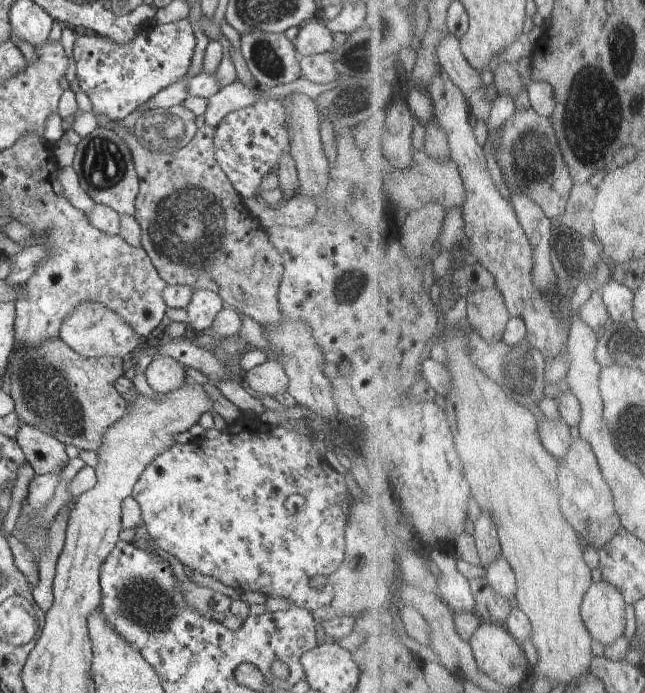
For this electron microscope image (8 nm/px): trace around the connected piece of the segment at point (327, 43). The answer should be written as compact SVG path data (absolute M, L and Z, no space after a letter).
M313 17L299 28L300 32L294 41L295 51L299 58L324 54L336 47L332 37L333 33L324 21Z

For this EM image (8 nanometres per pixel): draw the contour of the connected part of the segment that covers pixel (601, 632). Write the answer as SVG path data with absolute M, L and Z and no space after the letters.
M603 579L588 592L583 616L594 639L605 645L616 644L628 628L628 600L622 588Z

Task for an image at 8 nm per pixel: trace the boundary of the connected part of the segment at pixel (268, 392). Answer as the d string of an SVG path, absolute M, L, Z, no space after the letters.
M270 360L260 364L241 375L243 385L259 397L270 396L286 392L289 379L280 363Z

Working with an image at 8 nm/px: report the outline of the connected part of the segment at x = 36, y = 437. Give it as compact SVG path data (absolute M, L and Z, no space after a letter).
M21 422L15 440L36 475L60 473L69 462L64 443L34 426Z

